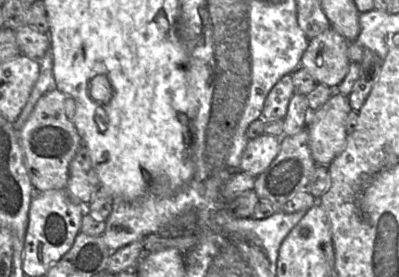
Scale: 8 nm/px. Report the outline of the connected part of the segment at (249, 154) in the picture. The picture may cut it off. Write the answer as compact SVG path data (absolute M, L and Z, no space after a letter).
M263 134L248 141L240 162L241 172L254 177L262 173L277 156L281 138Z

